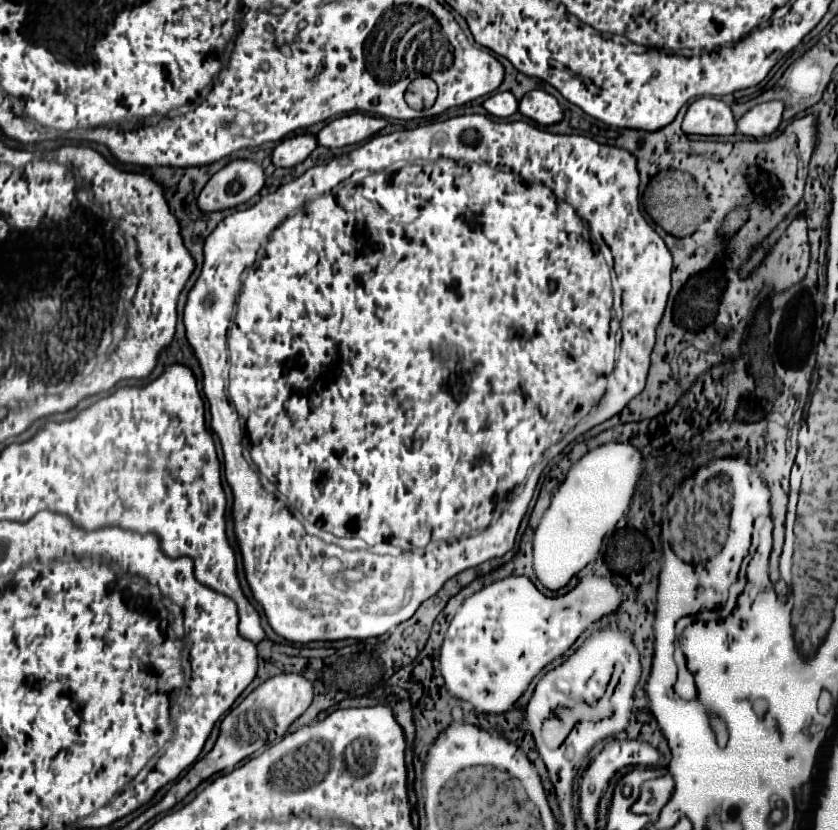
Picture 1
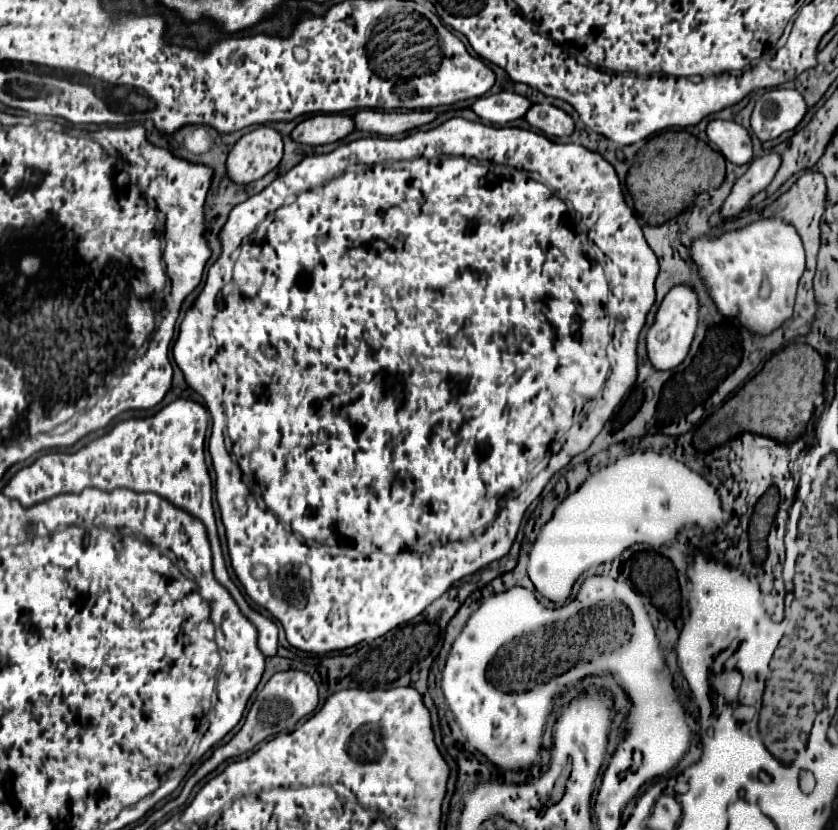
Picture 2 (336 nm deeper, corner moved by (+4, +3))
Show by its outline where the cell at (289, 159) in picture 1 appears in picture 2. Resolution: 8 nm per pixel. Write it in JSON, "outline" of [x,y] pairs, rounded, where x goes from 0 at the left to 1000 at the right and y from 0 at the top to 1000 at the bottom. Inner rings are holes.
{"outline":[[[377,137],[360,145],[351,157],[348,166],[358,173],[394,173],[413,166],[422,159],[422,142],[415,137]]]}

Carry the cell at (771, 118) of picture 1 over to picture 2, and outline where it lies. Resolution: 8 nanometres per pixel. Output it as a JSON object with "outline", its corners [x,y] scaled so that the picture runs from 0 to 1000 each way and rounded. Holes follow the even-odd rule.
{"outline":[[[924,106],[902,120],[897,135],[897,157],[905,169],[924,169],[933,159],[947,157],[962,140],[959,116],[947,106]]]}

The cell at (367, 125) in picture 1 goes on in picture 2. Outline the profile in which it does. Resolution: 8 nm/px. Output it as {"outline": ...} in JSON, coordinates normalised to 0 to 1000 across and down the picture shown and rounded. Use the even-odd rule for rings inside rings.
{"outline":[[[430,133],[422,140],[425,154],[453,164],[473,164],[489,159],[494,154],[508,152],[523,142],[523,135],[516,133],[492,133],[492,135],[446,135],[446,133]]]}

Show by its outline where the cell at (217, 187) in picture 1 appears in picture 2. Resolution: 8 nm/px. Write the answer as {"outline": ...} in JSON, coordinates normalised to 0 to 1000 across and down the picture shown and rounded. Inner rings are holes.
{"outline":[[[310,152],[291,161],[272,186],[272,212],[279,219],[298,222],[327,205],[337,193],[337,164],[322,154]]]}

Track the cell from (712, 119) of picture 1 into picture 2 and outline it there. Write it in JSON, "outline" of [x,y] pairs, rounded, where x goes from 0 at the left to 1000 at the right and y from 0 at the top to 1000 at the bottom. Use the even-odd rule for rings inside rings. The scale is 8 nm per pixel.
{"outline":[[[850,145],[842,161],[857,183],[874,198],[885,200],[897,193],[897,166],[888,152],[866,145]]]}

